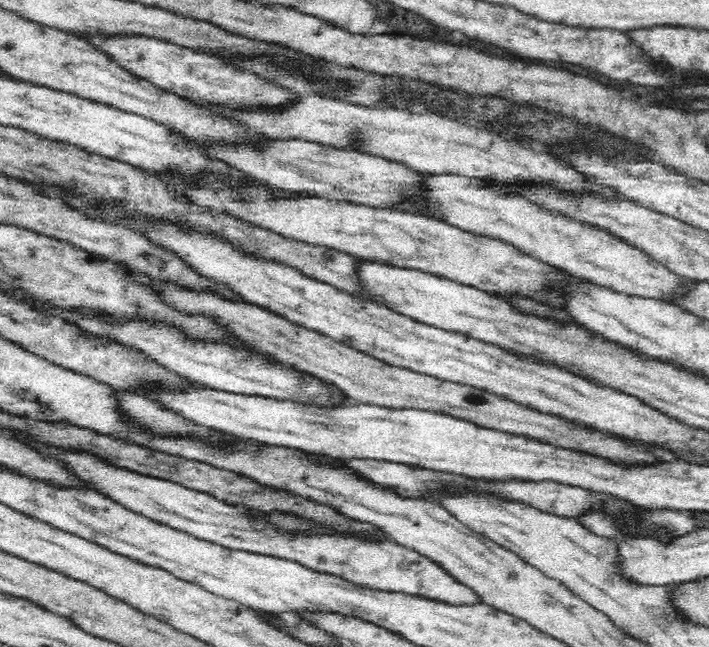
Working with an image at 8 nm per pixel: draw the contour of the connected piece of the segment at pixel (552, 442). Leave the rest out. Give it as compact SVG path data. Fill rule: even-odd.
M143 277L141 279L156 287L170 305L176 305L179 310L187 314L201 312L213 315L214 318L225 323L233 334L240 336L243 342L250 343L259 351L265 352L268 356L272 355L288 363L289 366L305 370L322 382L352 397L355 403L385 406L391 409L430 410L452 418L460 418L466 422L473 422L482 428L533 438L549 446L606 459L618 466L654 466L661 465L663 462L647 446L633 444L632 441L627 442L626 439L616 437L612 433L608 434L590 427L580 427L562 417L531 409L483 389L439 380L428 374L420 374L388 364L334 341L317 331L292 323L258 304L254 305L245 301L230 302L210 293L192 292L178 286L153 282Z

